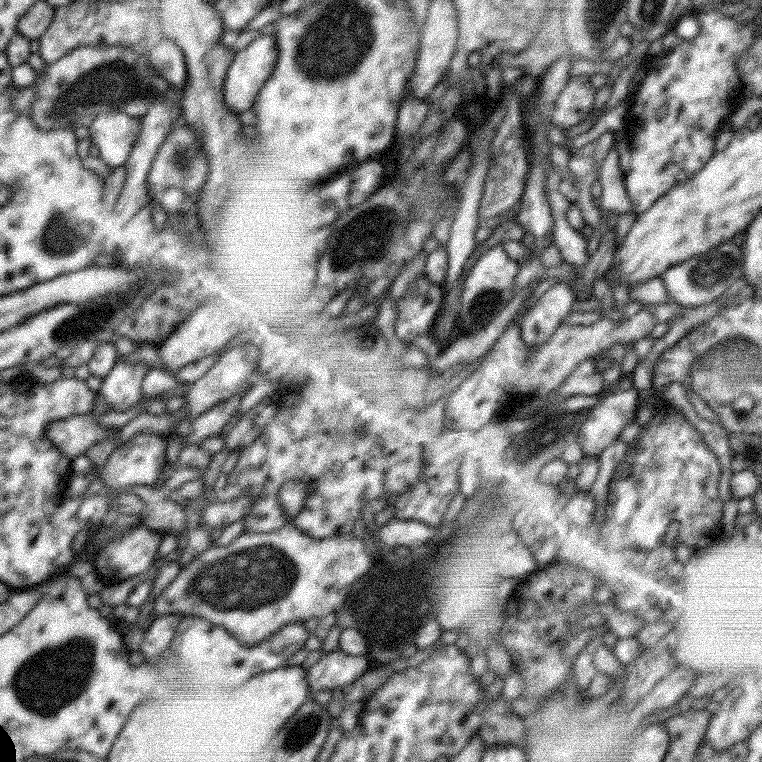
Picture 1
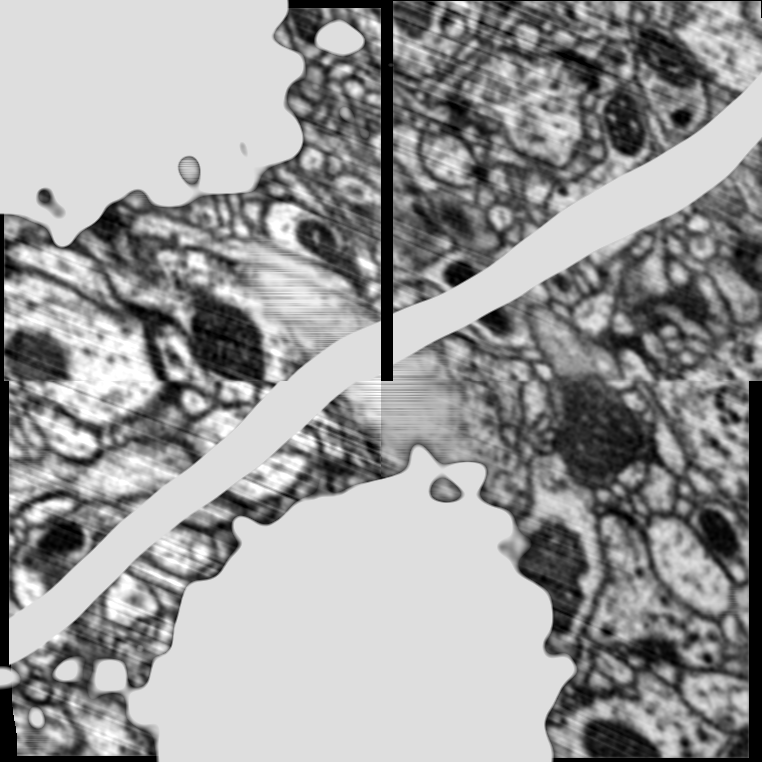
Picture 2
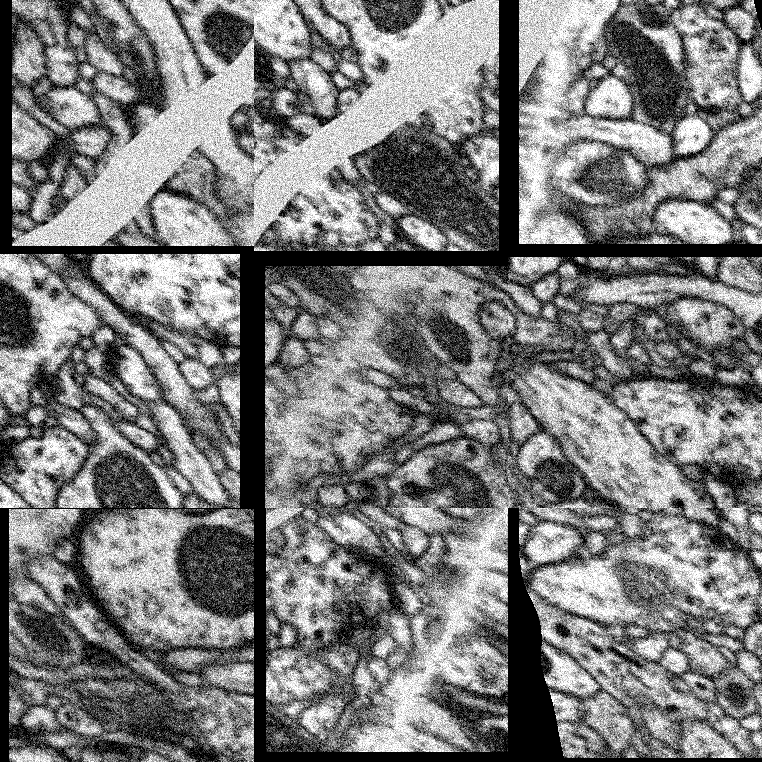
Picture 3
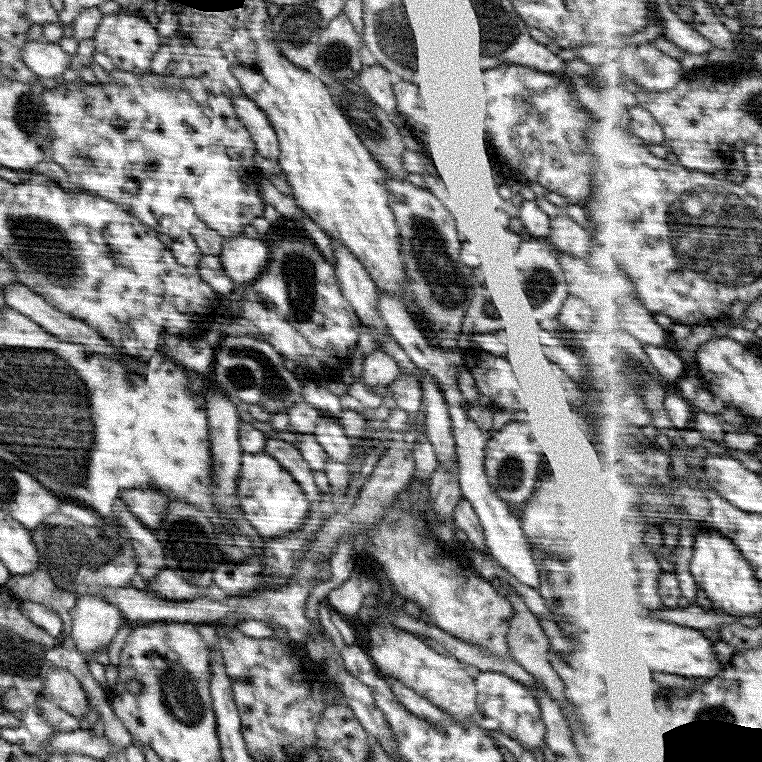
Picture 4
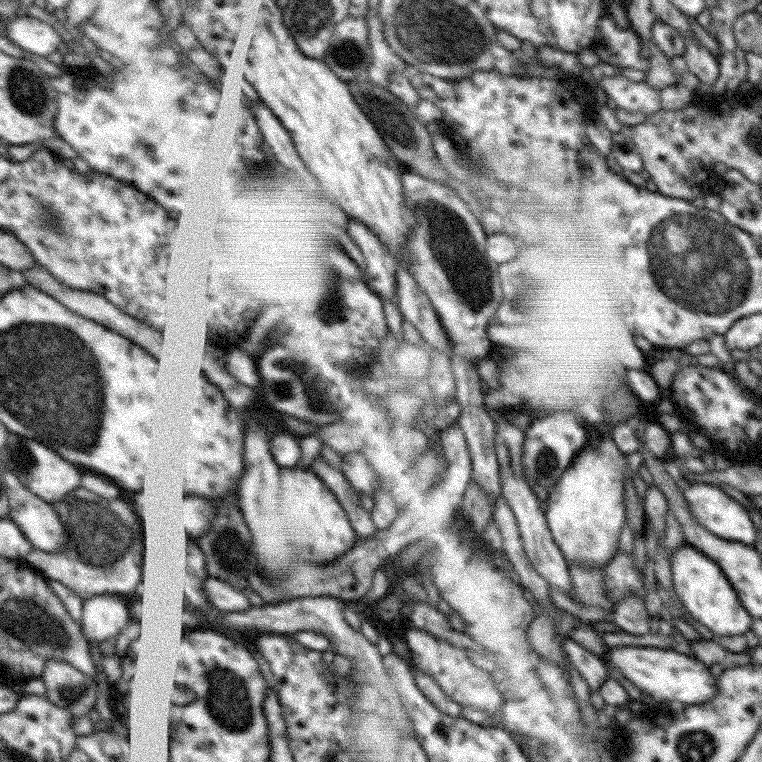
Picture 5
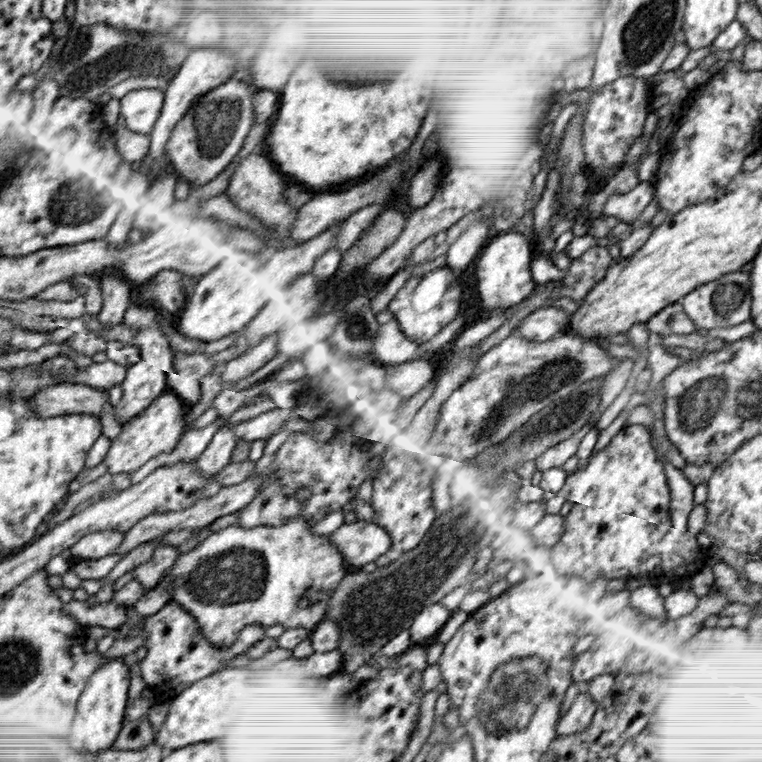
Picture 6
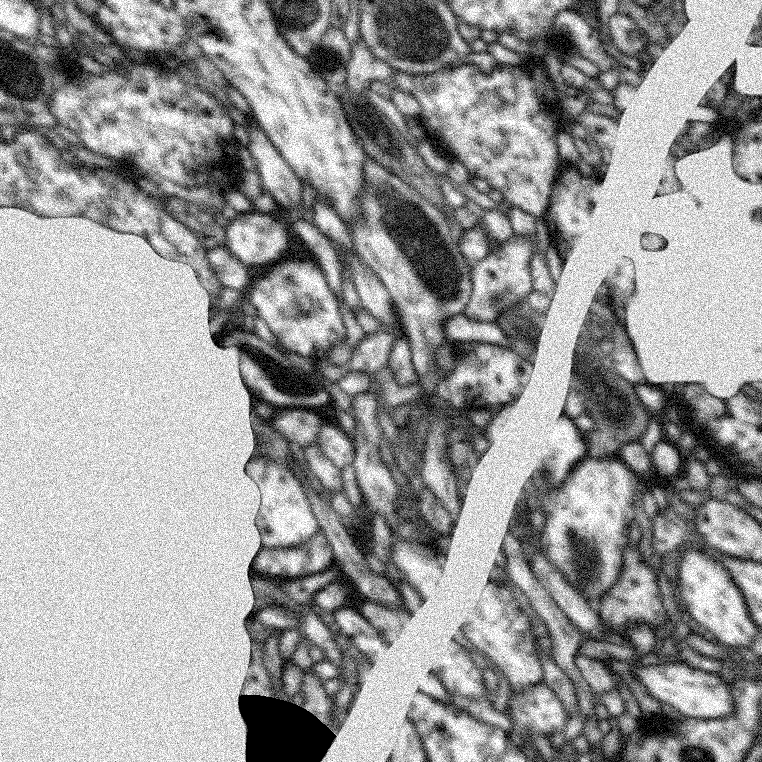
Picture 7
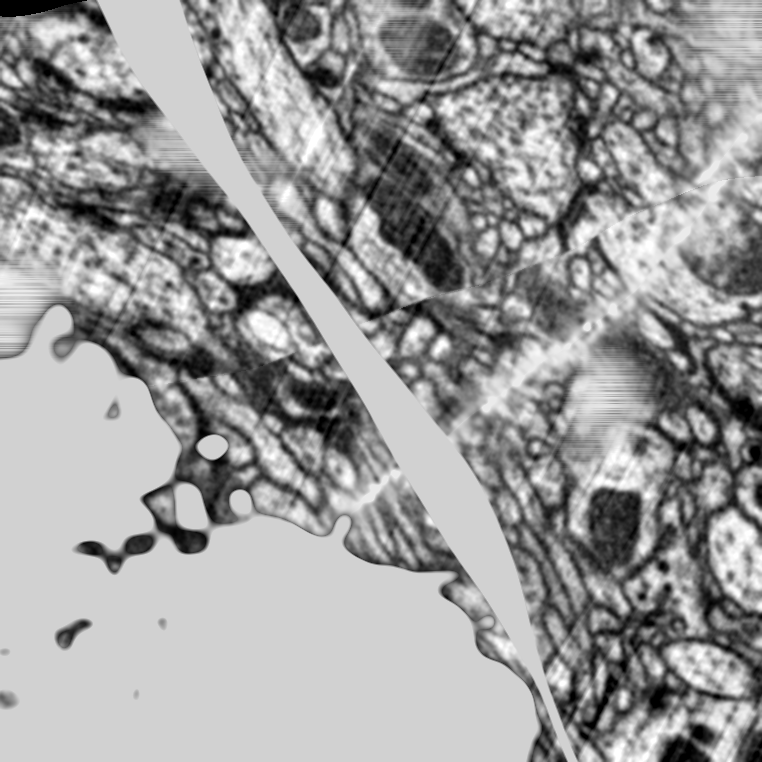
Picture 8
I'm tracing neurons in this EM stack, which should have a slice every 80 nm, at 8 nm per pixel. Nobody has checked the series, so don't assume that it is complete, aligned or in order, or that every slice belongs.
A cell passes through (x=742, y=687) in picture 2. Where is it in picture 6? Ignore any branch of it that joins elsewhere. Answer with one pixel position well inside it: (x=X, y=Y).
(x=101, y=711)

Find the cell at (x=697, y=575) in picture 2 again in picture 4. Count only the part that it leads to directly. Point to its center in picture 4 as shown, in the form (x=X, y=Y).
(x=717, y=566)

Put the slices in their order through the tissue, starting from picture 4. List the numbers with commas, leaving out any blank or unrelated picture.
4, 5, 7, 8, 6, 3, 1, 2

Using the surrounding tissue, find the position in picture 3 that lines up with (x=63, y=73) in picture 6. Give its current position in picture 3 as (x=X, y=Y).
(x=622, y=11)

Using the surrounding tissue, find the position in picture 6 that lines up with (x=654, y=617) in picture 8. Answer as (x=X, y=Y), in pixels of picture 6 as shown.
(x=149, y=634)

